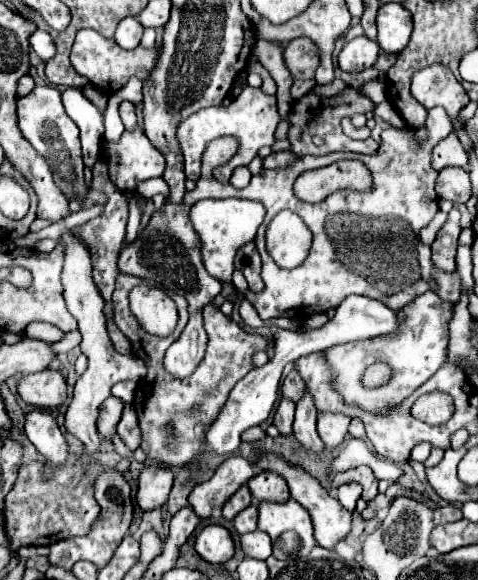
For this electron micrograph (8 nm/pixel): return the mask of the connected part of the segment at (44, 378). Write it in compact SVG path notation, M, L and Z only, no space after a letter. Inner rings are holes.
M43 370L19 380L19 396L35 408L57 408L67 400L67 382L59 370Z

